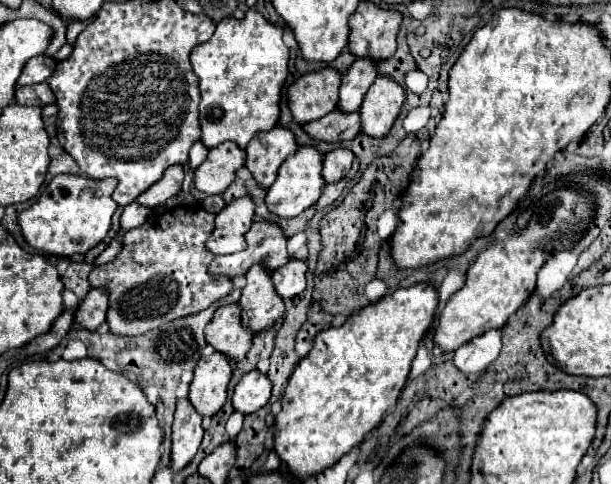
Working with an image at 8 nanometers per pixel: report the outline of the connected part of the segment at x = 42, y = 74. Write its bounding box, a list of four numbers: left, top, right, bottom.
[18,55,56,85]

